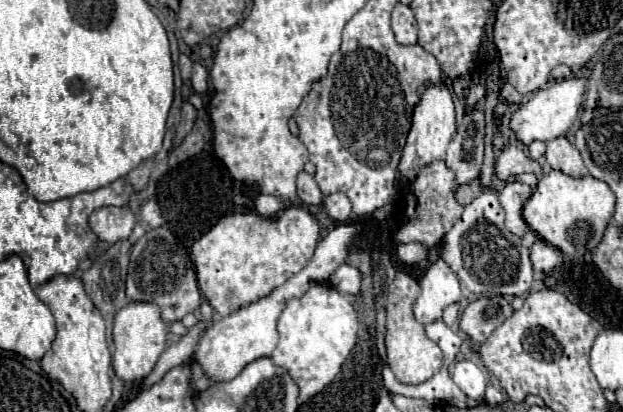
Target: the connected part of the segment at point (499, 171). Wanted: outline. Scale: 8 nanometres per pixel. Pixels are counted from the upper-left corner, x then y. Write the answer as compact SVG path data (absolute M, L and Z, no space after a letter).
M509 146L501 154L497 154L497 162L495 162L495 174L497 174L497 178L507 180L509 174L523 174L523 172L531 172L537 178L543 176L541 164L537 160L529 158L517 146Z

